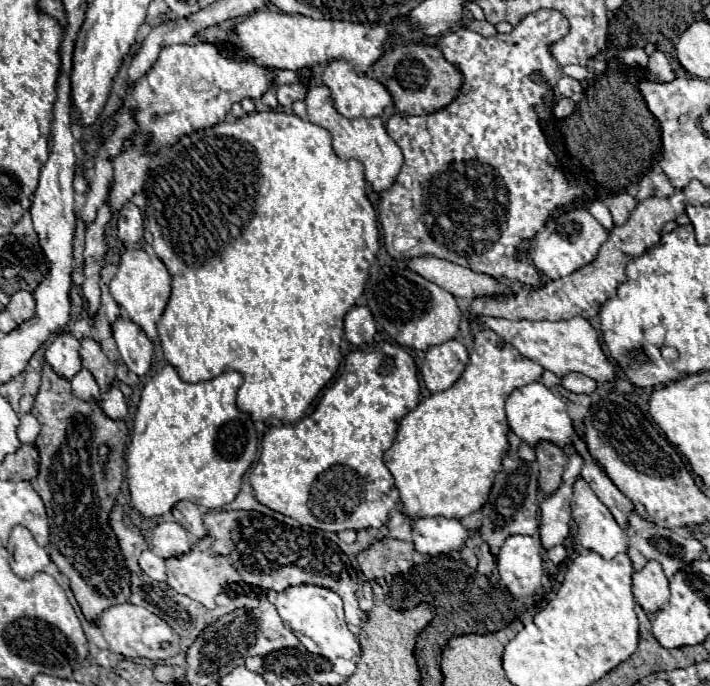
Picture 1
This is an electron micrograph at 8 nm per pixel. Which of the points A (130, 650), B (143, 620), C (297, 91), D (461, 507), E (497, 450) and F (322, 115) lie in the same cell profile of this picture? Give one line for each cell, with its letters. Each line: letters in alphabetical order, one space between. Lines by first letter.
A B
C
D E
F

